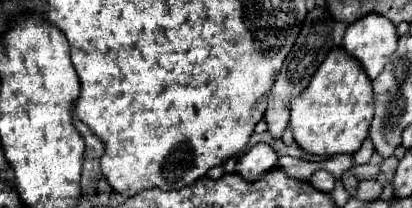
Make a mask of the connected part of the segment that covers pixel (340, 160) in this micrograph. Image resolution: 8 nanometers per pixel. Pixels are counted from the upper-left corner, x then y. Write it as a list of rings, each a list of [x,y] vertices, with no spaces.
[[[330,157],[324,163],[320,163],[320,169],[324,169],[322,165],[326,165],[326,171],[330,171],[336,179],[340,179],[342,173],[346,173],[352,167],[352,157]]]

